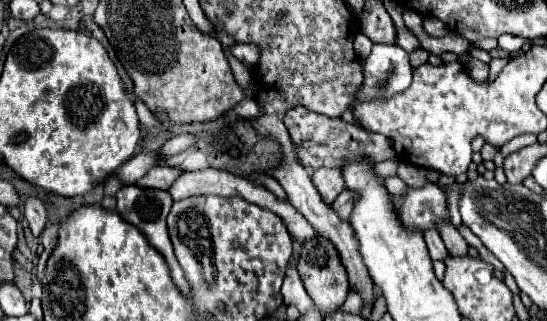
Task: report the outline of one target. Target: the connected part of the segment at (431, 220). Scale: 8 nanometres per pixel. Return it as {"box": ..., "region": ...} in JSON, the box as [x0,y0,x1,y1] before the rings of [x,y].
{"box":[392,186,449,230],"region":[[[437,186],[423,188],[407,187],[402,197],[392,196],[395,208],[399,208],[399,216],[403,216],[403,224],[419,230],[435,228],[435,220],[449,218],[447,214],[439,214],[447,208],[445,194],[437,192]]]}

